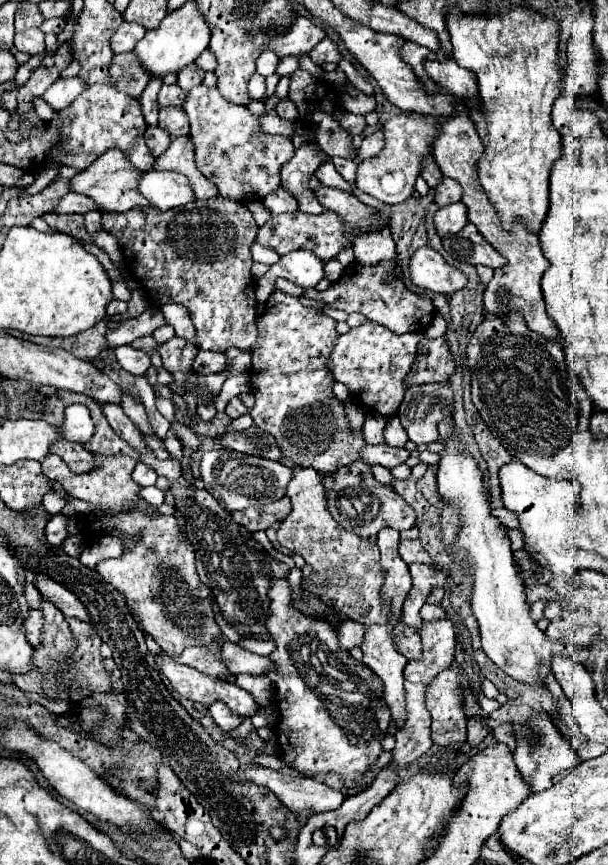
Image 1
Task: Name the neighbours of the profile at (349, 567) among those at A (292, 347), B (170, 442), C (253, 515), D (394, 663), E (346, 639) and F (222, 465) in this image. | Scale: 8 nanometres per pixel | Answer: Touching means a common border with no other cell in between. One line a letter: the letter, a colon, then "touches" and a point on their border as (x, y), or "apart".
A: touches (313, 468)
B: apart
C: touches (290, 507)
D: touches (378, 623)
E: touches (354, 621)
F: touches (288, 483)

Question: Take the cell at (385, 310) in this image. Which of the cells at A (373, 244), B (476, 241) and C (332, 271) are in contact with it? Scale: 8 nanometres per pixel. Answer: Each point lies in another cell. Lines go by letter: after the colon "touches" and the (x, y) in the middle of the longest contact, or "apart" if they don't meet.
A: touches (374, 264)
B: apart
C: touches (339, 276)

